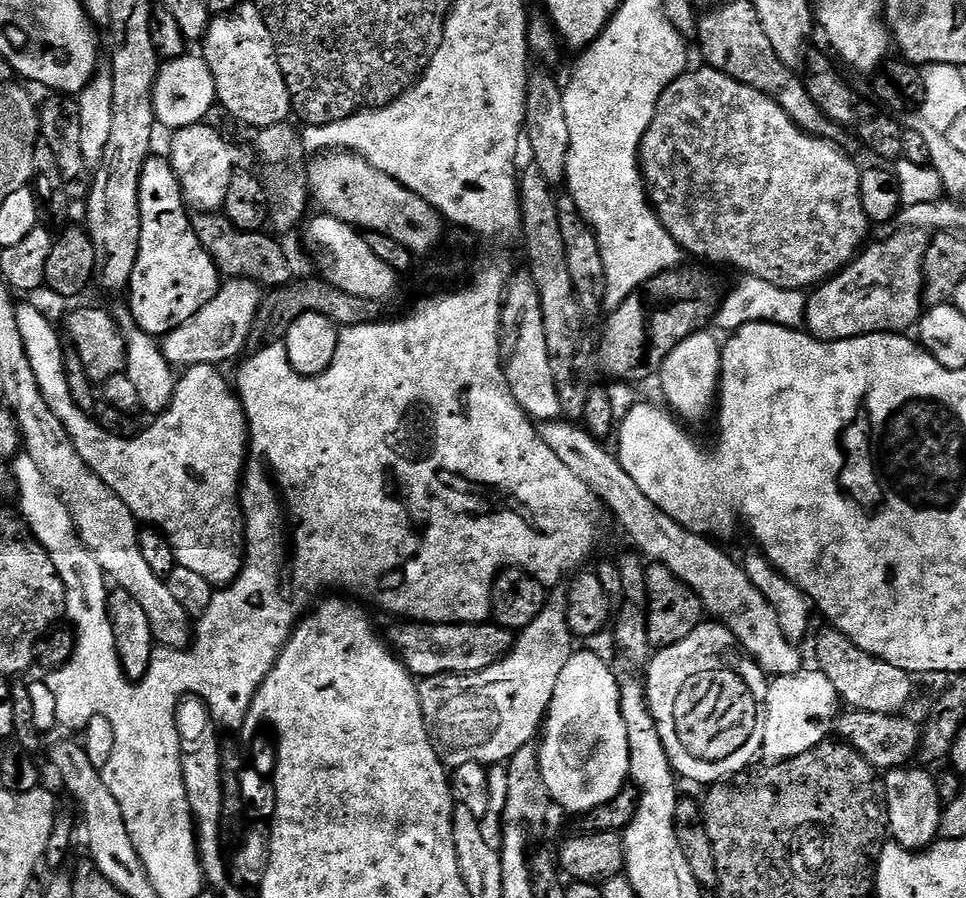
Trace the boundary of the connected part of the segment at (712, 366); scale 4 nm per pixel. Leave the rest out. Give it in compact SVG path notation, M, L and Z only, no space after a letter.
M705 330L694 333L682 343L670 350L670 354L664 359L658 379L664 396L668 399L667 407L681 421L704 420L713 415L718 404L720 390L720 353L721 341L716 341L711 336L711 331Z

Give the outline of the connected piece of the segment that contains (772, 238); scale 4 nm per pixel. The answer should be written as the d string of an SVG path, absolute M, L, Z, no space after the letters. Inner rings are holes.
M700 66L697 72L692 71L685 71L662 94L653 121L641 140L639 151L640 175L644 177L648 199L652 201L656 217L660 219L662 226L666 226L670 238L674 238L676 245L687 255L689 252L692 256L701 256L702 259L713 260L716 264L733 264L749 277L765 280L779 288L808 290L847 268L865 247L869 239L867 236L870 236L870 221L864 212L860 193L861 169L856 168L855 162L844 153L845 149L841 145L803 132L786 114L786 110L782 110L782 106L778 106L778 102L774 102L766 94L722 74L716 68Z

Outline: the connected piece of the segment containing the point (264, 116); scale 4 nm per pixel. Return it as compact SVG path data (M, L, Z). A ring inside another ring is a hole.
M241 2L232 12L213 15L202 47L204 61L210 66L210 74L214 74L219 107L224 107L234 119L259 130L285 123L293 115L290 90L276 57L276 44L254 2Z

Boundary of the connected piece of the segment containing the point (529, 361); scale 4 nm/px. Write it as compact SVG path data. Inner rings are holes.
M524 274L509 283L504 298L500 327L506 337L508 385L523 412L536 422L561 419L558 390L554 386L554 373L550 371L550 350L546 346L546 326L542 318L542 302L531 275Z

